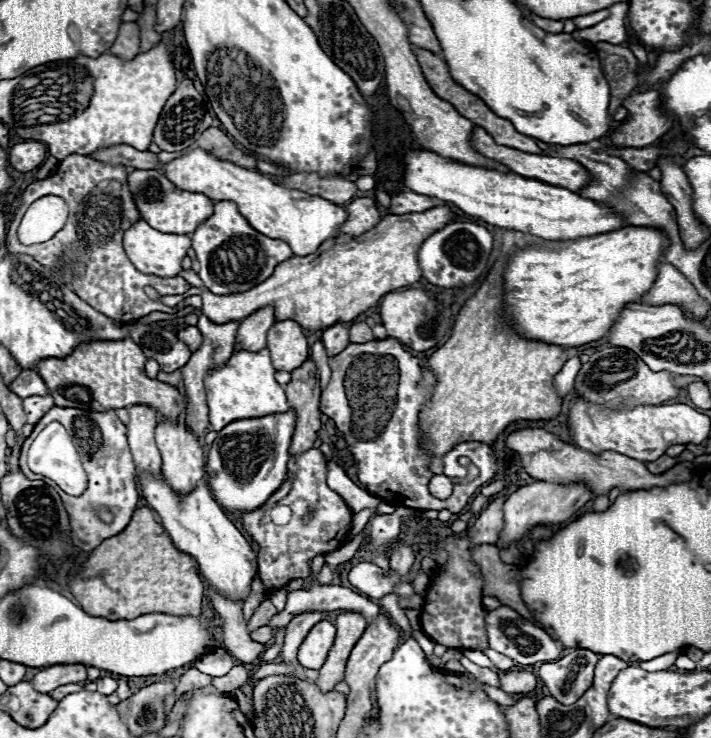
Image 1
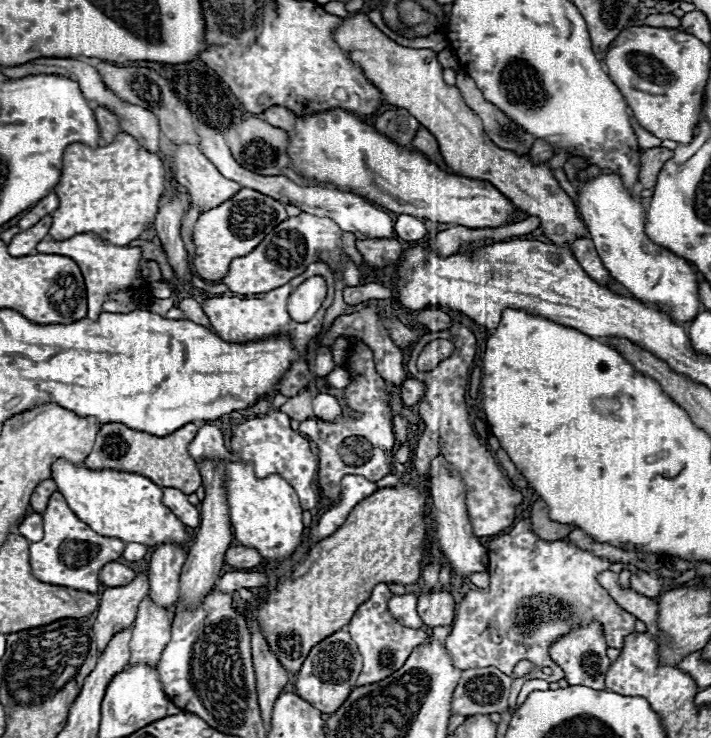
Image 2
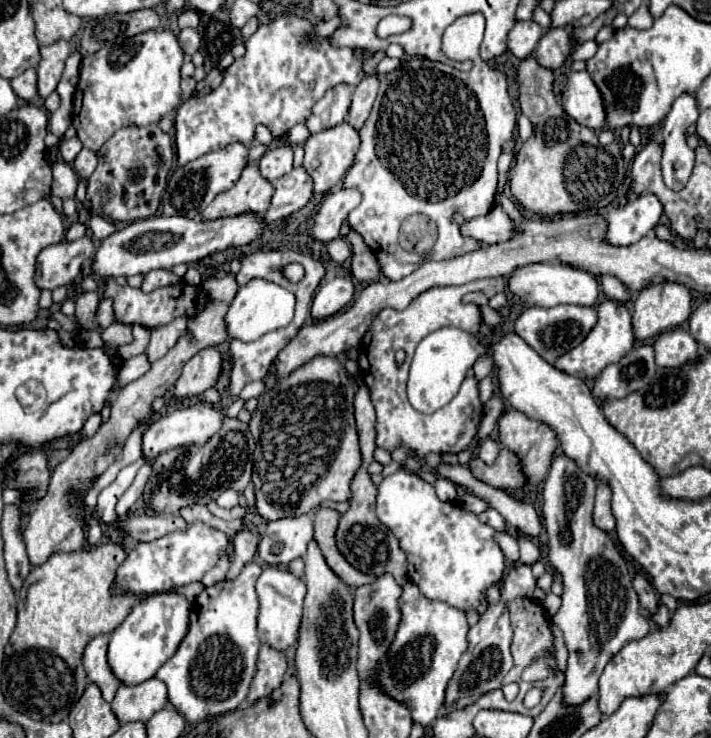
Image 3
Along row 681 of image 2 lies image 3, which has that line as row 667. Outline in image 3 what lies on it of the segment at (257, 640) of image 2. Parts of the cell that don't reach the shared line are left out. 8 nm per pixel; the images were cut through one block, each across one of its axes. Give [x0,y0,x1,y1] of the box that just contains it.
[246,644,288,704]

